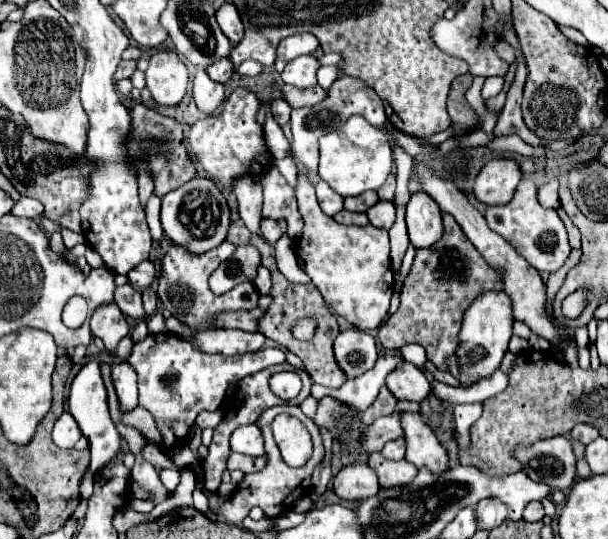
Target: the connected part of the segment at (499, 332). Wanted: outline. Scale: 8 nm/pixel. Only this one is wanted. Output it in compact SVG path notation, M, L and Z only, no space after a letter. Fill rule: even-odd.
M483 292L479 294L471 306L467 308L467 314L463 318L463 326L461 326L461 334L459 334L459 350L455 352L459 356L459 366L461 366L461 386L469 386L481 378L491 376L505 352L507 352L507 344L513 336L513 302L509 298L509 294L505 292Z

